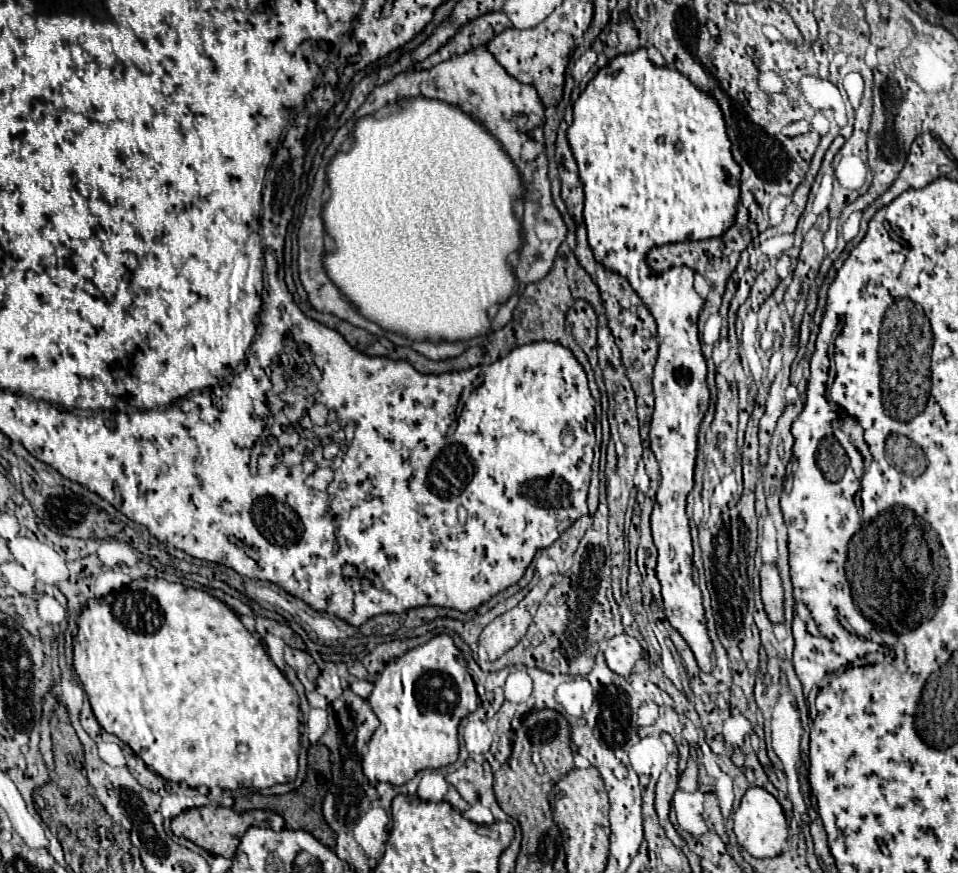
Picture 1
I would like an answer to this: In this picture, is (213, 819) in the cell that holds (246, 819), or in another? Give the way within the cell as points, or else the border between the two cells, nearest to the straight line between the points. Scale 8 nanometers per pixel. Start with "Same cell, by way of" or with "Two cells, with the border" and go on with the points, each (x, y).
Same cell, by way of (230, 822)

